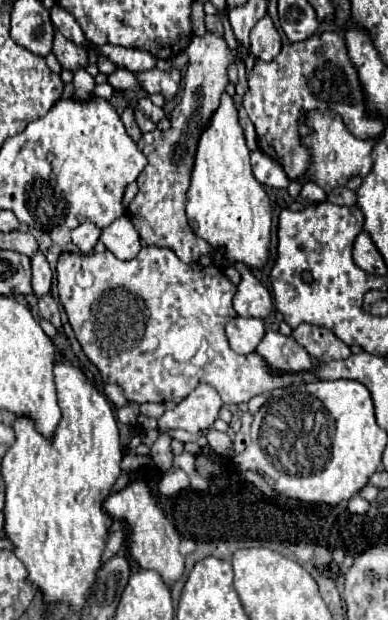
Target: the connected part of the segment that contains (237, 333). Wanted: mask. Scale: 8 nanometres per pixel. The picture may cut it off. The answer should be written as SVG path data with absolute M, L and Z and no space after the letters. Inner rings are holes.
M234 316L226 324L226 336L230 348L238 354L250 354L256 350L258 342L264 336L264 320L262 318L242 318Z

